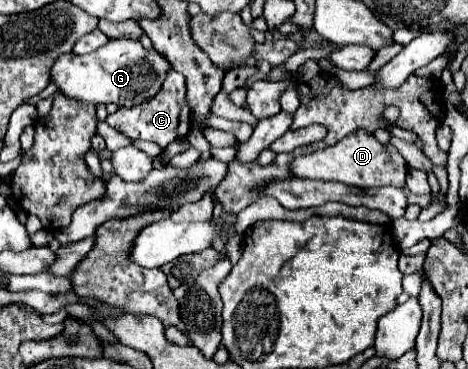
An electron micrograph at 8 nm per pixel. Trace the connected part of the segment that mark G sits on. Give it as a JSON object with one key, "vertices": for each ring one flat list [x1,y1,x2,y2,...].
{"vertices":[[108,40,102,48,92,54,62,54,56,58,54,66,50,68,50,82,58,86,66,98,76,98,90,104,118,104,124,108,140,106,146,100,154,98,162,82,166,80,168,72,172,70,170,62,156,52,154,48,146,50,138,40]]}

